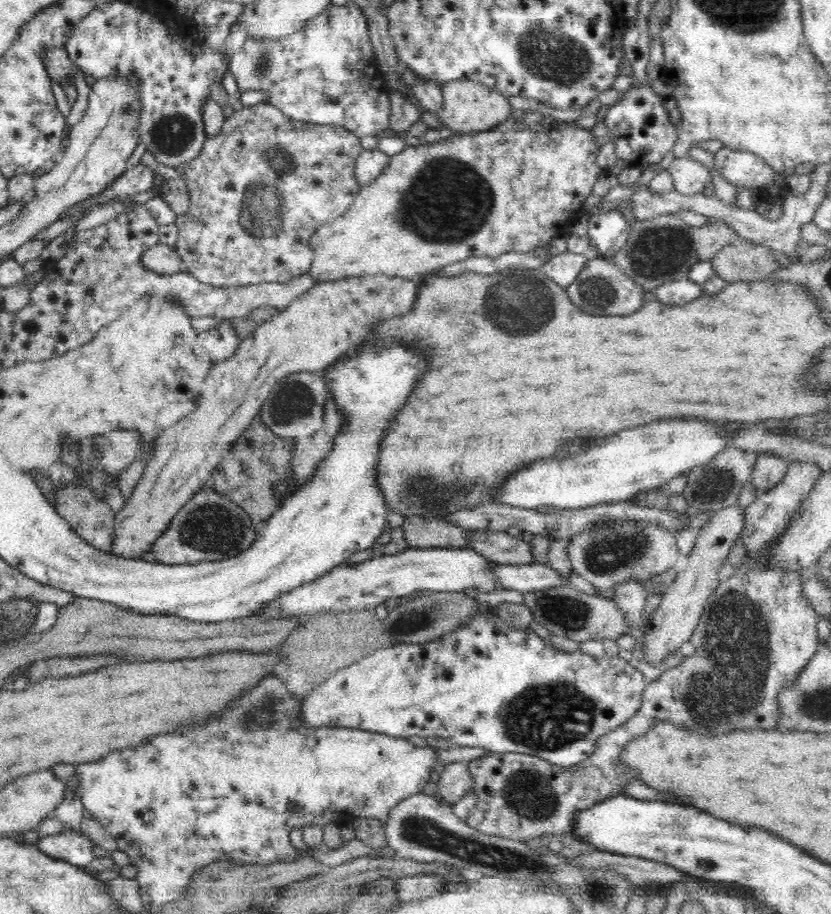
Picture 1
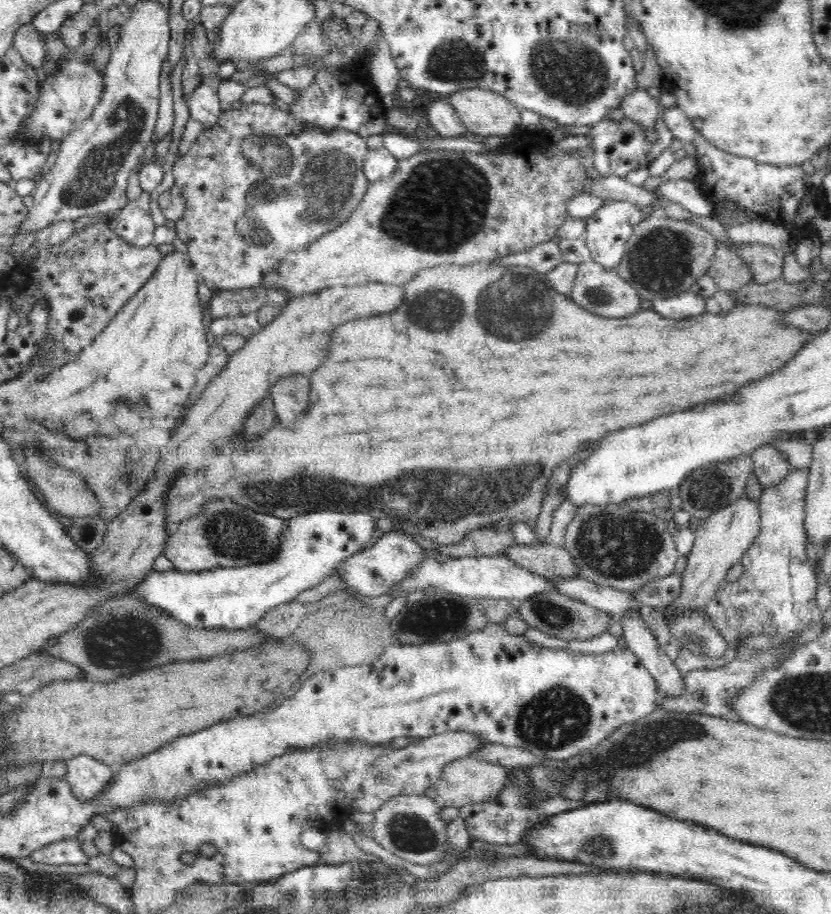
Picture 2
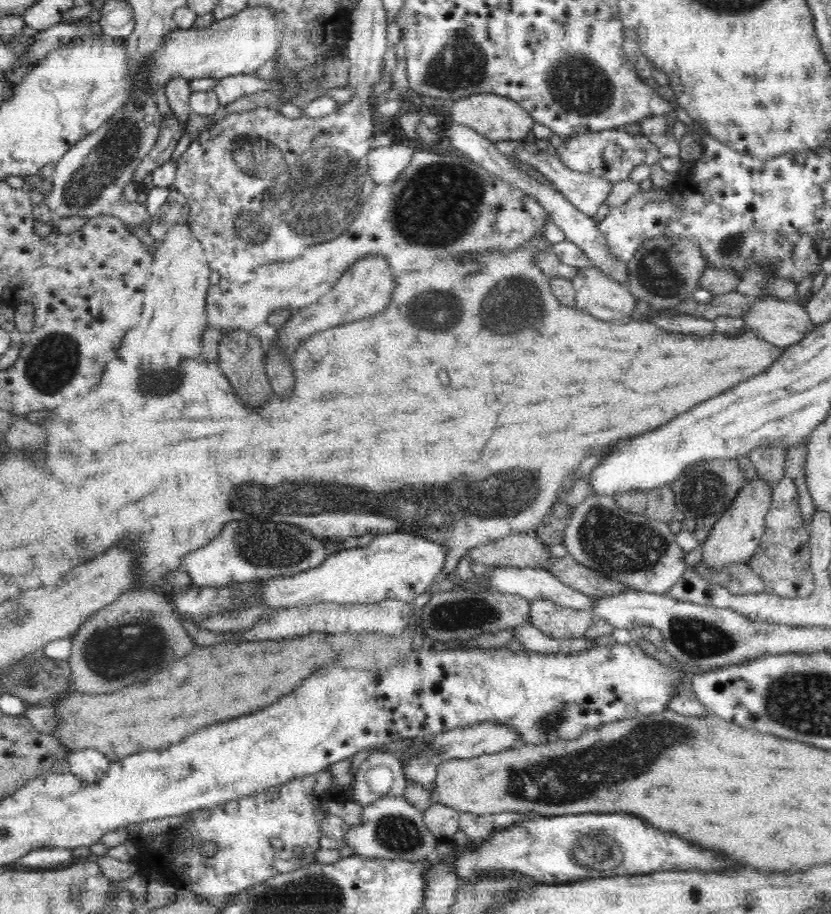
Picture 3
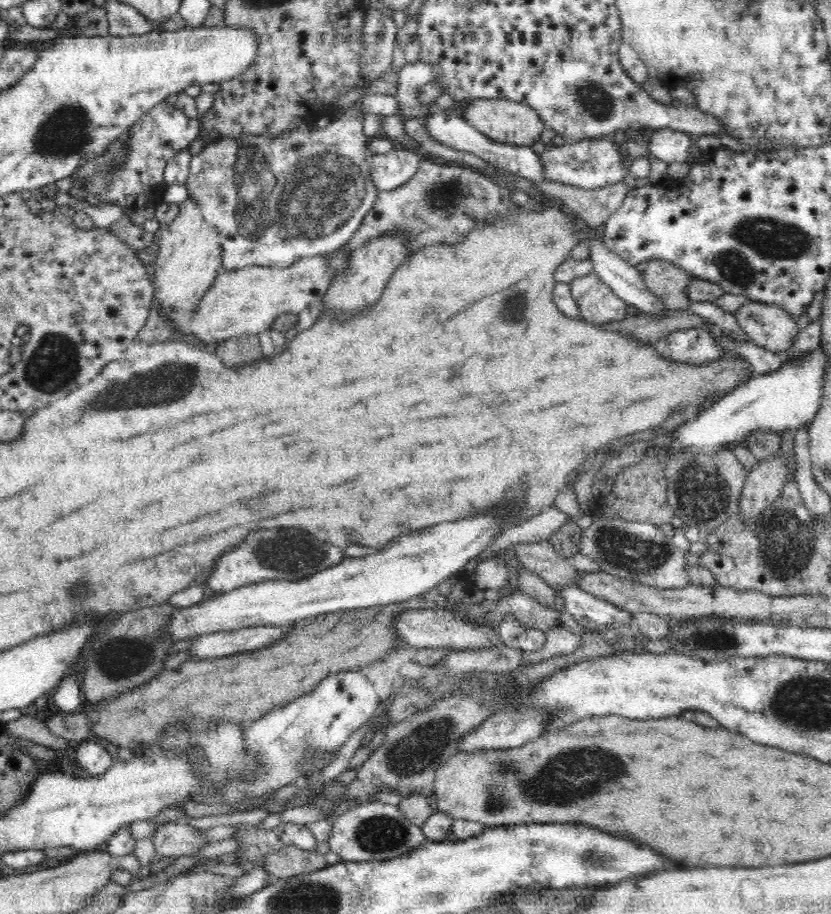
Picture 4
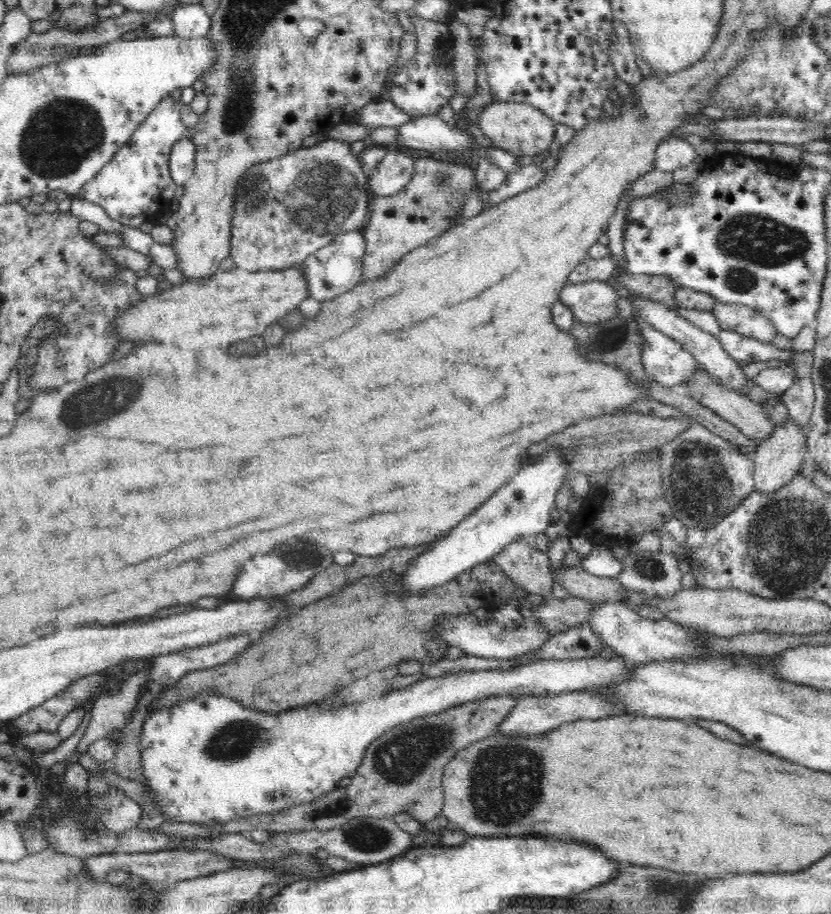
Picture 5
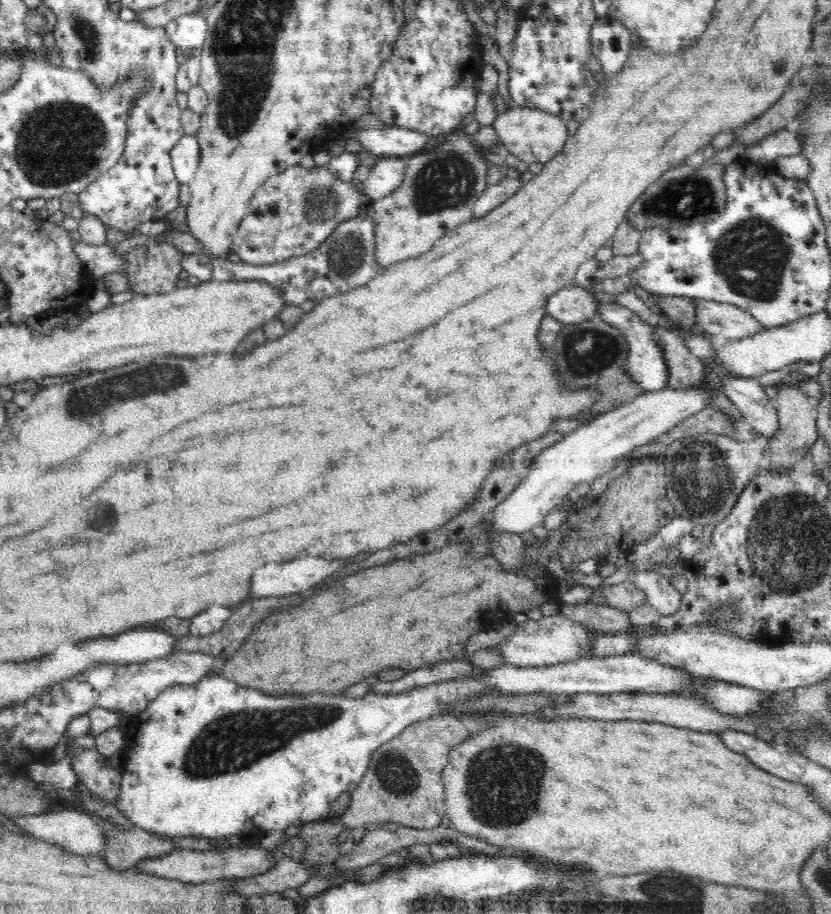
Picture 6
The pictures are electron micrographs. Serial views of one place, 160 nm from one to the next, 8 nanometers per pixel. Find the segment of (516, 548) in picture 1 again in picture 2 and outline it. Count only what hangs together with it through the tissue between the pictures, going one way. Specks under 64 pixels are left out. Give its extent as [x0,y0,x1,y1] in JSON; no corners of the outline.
[504,542,579,581]

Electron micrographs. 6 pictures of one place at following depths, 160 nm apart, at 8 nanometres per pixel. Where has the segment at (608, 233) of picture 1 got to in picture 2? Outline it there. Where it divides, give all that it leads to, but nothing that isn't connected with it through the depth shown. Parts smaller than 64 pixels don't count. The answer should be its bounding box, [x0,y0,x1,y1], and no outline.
[584,201,650,268]

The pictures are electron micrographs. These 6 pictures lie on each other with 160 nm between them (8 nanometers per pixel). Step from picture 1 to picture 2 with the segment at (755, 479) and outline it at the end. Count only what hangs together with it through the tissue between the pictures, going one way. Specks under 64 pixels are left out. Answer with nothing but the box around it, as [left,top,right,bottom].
[748,444,794,488]

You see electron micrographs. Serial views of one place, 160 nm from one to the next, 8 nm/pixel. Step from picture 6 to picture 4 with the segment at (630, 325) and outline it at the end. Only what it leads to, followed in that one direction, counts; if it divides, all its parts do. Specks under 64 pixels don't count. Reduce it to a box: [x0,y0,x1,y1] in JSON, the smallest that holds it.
[658,327,722,365]

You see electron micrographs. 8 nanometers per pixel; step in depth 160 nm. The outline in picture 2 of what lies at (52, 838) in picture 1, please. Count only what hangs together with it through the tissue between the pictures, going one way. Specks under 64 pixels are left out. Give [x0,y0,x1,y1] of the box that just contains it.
[30,837,89,866]

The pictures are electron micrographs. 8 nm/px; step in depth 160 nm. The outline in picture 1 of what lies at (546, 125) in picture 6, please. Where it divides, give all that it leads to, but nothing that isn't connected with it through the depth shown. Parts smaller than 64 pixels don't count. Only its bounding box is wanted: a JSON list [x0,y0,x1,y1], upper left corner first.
[435,80,514,134]

